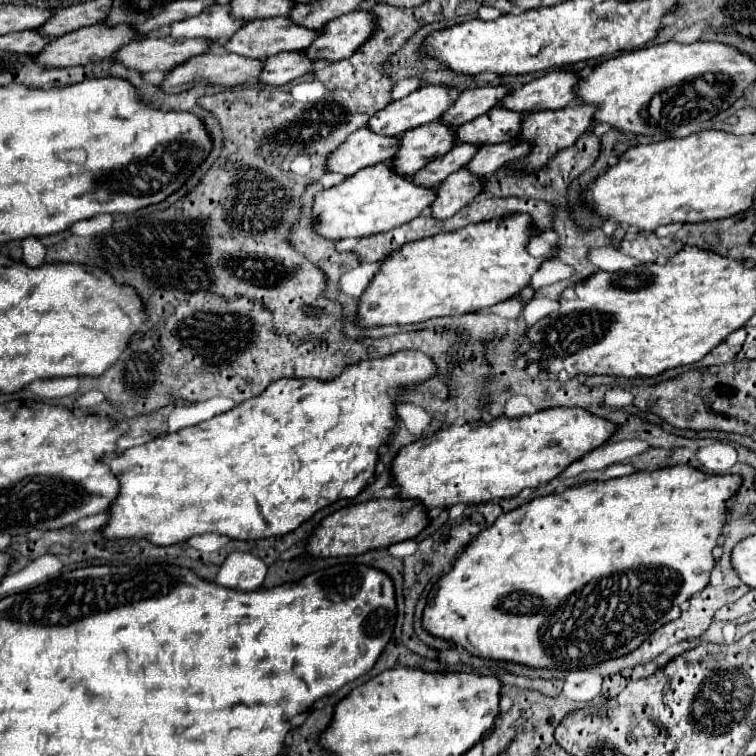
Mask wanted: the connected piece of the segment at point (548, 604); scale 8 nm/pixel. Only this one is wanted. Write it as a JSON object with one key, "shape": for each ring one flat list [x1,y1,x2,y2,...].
{"shape":[[666,466,658,470,642,470,630,476,600,480,600,482,586,482,582,486,568,488,564,492,554,492,548,496,534,498,510,512,504,512,492,526,482,530,472,542,464,548,464,552,454,560,450,572,446,572,438,580,438,590,430,606,424,608,422,626,436,638,452,640,454,644,462,646,472,656,488,658,488,660,504,660,522,664,528,668,556,668,556,670,578,670,590,668,594,664,606,662,610,658,624,656,636,650,644,640,650,638,664,622,676,620,680,614,680,604,686,602,692,594,700,592,708,580,710,572,714,570,714,556,712,550,718,546,718,536,724,528,726,504,740,488,740,476,706,476,692,466]]}

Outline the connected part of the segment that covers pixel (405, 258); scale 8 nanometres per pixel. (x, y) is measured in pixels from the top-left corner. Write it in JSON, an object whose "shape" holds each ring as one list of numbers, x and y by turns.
{"shape":[[514,214,402,244,382,260,370,286,362,292,356,326,414,324,436,316,466,314,516,296,530,284,530,276,540,264,554,256,530,256,526,250,528,238,532,238,530,216]]}

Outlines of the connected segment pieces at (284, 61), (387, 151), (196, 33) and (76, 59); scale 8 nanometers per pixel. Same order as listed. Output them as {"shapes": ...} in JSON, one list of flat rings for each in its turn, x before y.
{"shapes":[[[298,52,276,54,264,62,258,82,270,84,270,86,282,86,282,84,292,82,294,78,308,74,308,68,312,64,314,62,308,56,304,56,302,52,300,54]],[[360,128,354,134,350,134,348,140,342,142,336,150,332,150,332,154,328,154,328,158,326,158,326,172,352,176,354,172,358,172,362,168,368,168,372,164,388,162,396,154,396,150,398,150,398,142,396,140,398,138,394,138,394,136,380,136,380,134,374,134,368,128]],[[208,6,208,10,202,10,198,16,174,22,170,26,172,38,206,38,206,40,228,40,240,26,244,26,244,20,236,20,230,16,230,6]],[[94,24,94,26,84,26,76,32,70,32,60,38,50,40,48,46,44,46,44,50,40,50,34,58,36,58,36,62,40,62,40,66,60,66,60,68,80,66,80,64,110,58,116,50,120,50,124,44,132,42,134,38,136,38,136,32,124,24,120,24,116,28,110,28,106,24]]]}

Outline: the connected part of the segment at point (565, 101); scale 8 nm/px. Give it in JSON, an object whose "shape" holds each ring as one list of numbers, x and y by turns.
{"shape":[[566,70,548,72,518,90,508,92,500,106,514,112,536,112,536,110,558,110,576,100,574,84,578,82,578,74]]}

